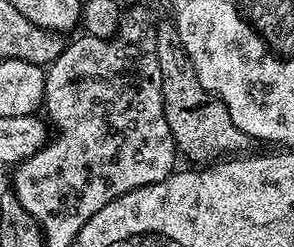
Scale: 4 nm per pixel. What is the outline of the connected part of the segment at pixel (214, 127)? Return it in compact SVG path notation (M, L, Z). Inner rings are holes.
M157 22L156 40L158 41L158 65L162 69L162 101L166 113L166 125L174 137L179 154L193 159L193 164L208 165L221 157L232 157L243 152L250 143L248 135L234 125L230 118L230 109L217 95L212 95L198 81L198 73L188 60L182 37L178 37L175 22ZM241 150L241 151L240 151Z

